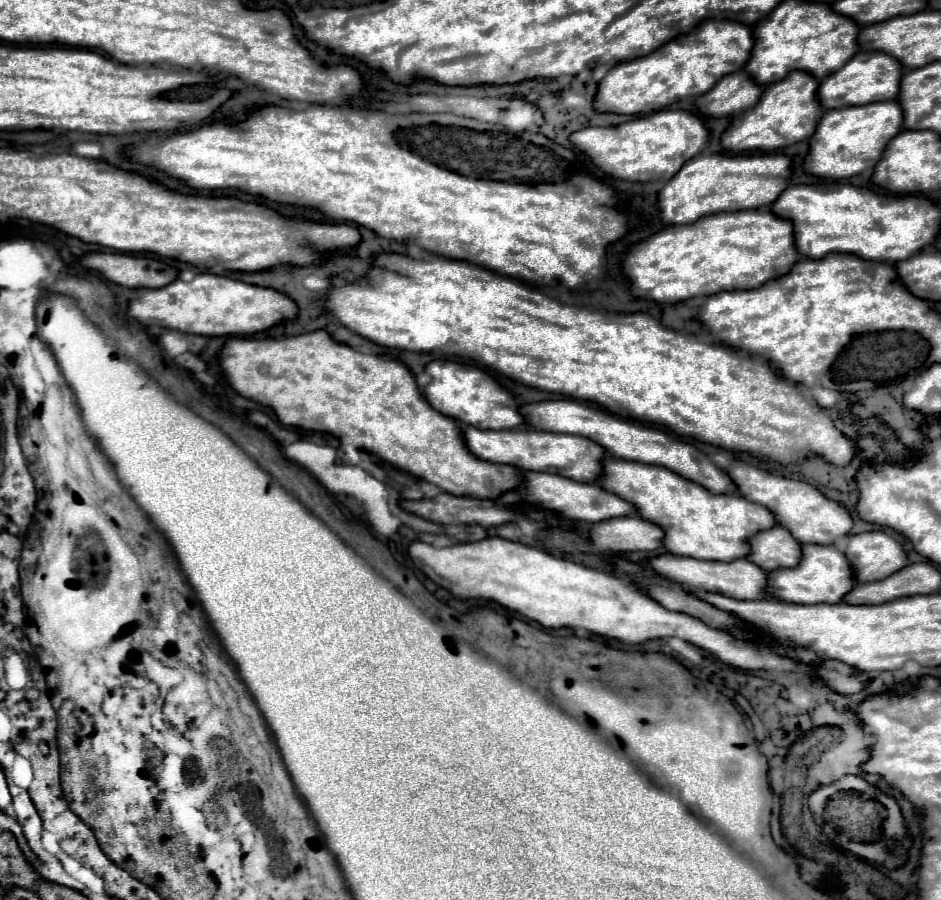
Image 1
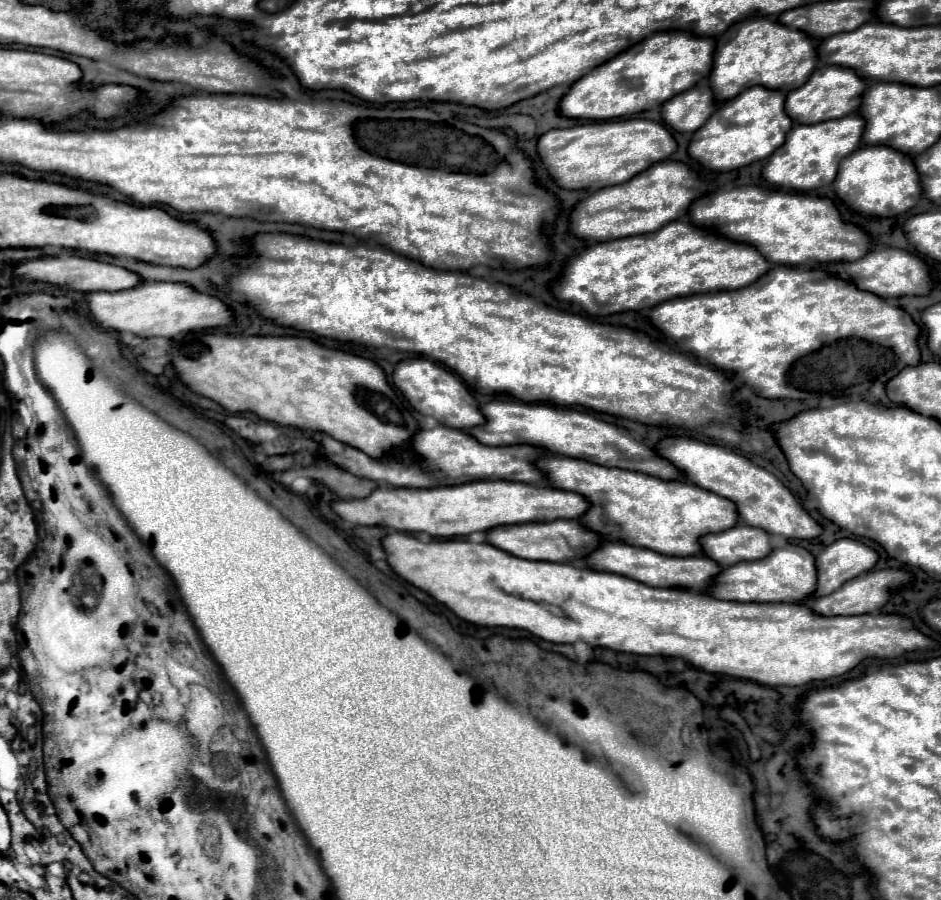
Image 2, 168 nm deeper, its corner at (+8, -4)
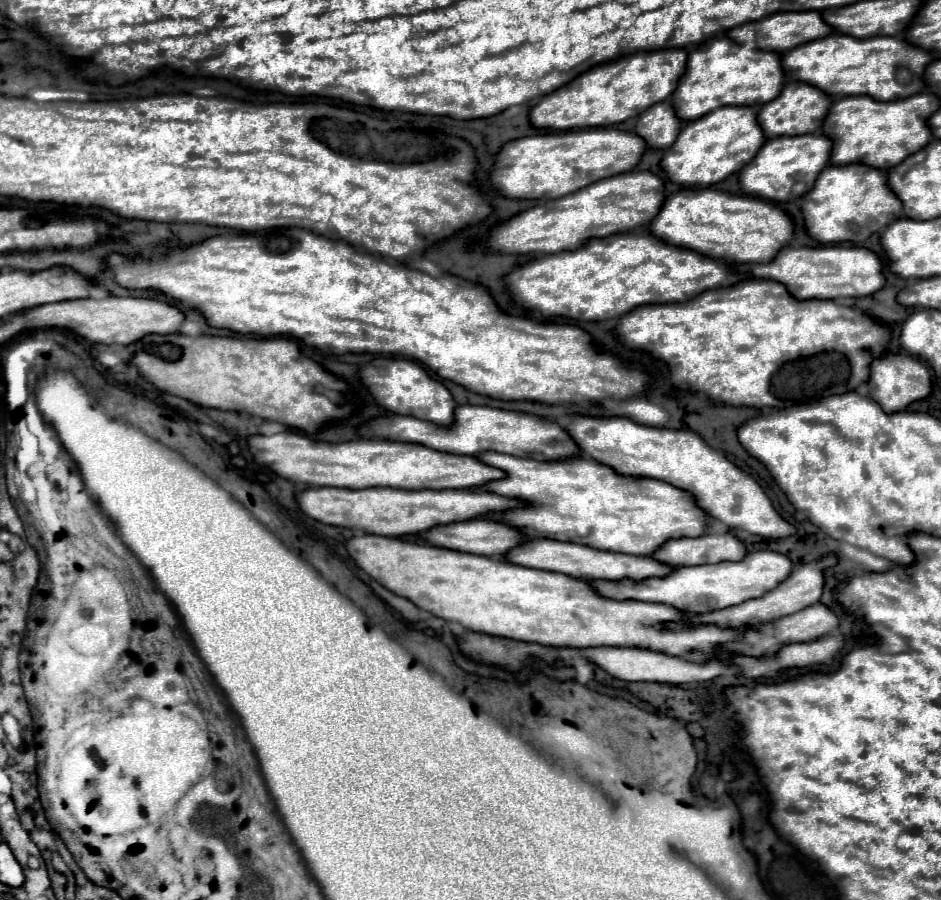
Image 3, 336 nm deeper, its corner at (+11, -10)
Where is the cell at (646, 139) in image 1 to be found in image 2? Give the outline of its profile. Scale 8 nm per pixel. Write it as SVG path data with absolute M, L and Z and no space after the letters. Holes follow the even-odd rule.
M619 119L551 129L537 139L541 163L561 189L601 189L603 185L617 185L649 165L667 159L675 149L677 143L667 127L647 119Z

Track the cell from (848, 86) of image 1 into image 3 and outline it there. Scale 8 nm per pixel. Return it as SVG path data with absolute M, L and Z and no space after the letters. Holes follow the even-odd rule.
M790 79L774 101L760 107L758 121L768 139L780 137L780 135L818 133L824 127L824 119L828 115L828 109L832 107L832 101L834 99L828 99L828 95L824 95L824 91L816 91L816 87L808 87L808 83L792 83L792 79Z

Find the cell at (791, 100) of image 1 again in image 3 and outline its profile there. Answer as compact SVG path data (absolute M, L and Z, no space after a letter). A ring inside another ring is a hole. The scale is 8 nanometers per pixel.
M720 107L682 127L676 143L664 153L662 167L674 183L682 185L714 185L740 171L756 151L766 143L754 107Z

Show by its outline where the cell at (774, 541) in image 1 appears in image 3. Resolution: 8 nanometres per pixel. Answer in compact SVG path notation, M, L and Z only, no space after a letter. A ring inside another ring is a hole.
M708 533L696 539L670 539L656 553L654 559L672 565L688 567L696 563L720 563L720 559L744 559L744 543L732 533Z

